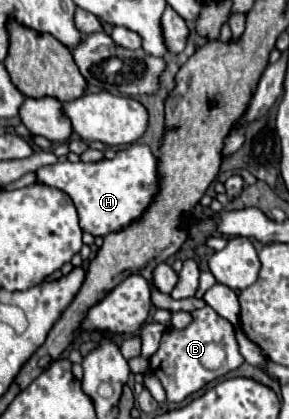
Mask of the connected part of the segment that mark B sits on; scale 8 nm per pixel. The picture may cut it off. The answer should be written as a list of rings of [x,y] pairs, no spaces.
[[[209,306],[195,310],[191,316],[193,316],[193,322],[187,328],[183,328],[183,330],[169,328],[163,334],[159,350],[149,360],[151,372],[161,380],[163,388],[167,390],[169,402],[185,400],[189,394],[197,392],[207,382],[221,378],[223,374],[227,374],[243,364],[243,356],[239,352],[235,330],[225,318],[221,318]]]

